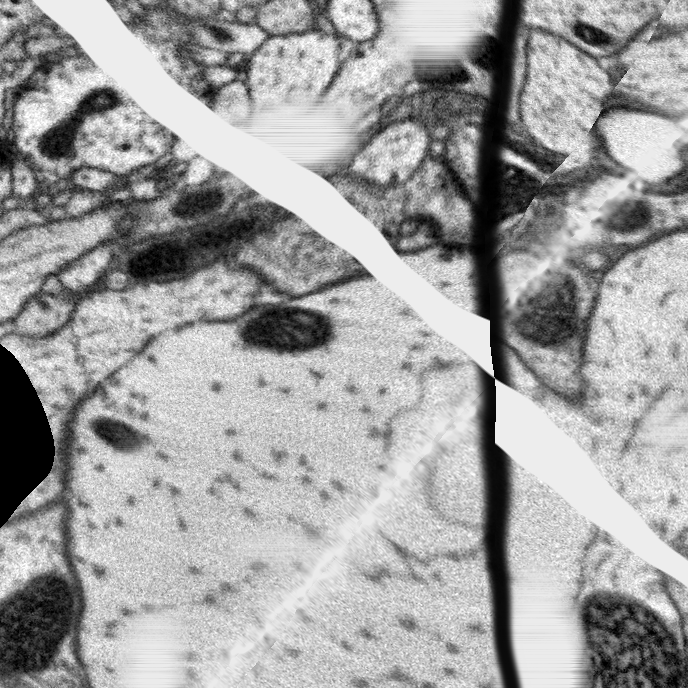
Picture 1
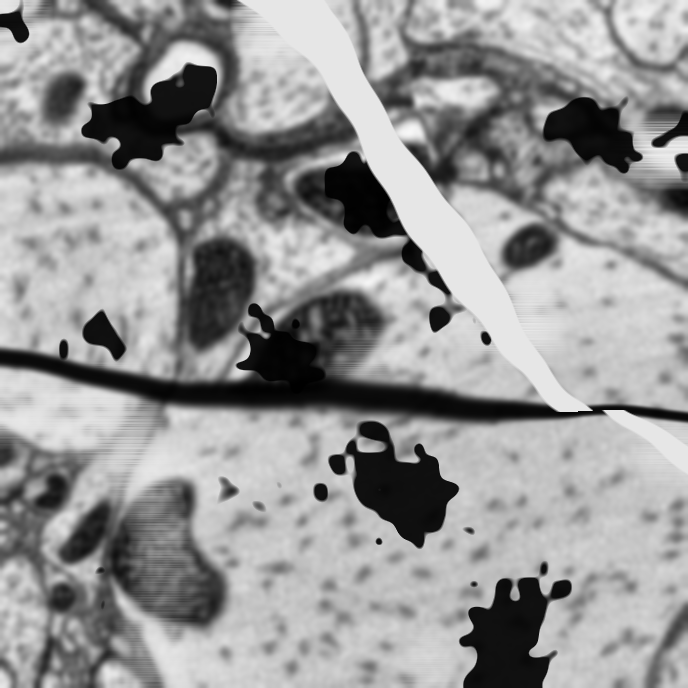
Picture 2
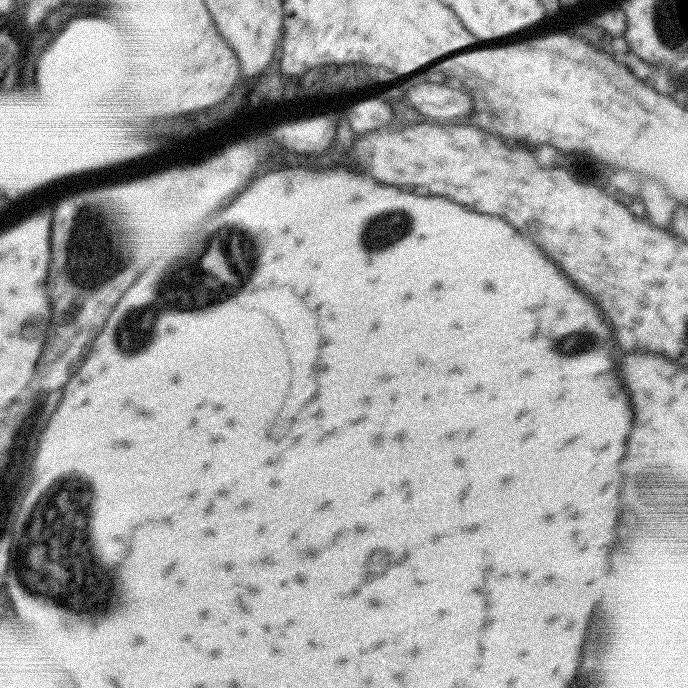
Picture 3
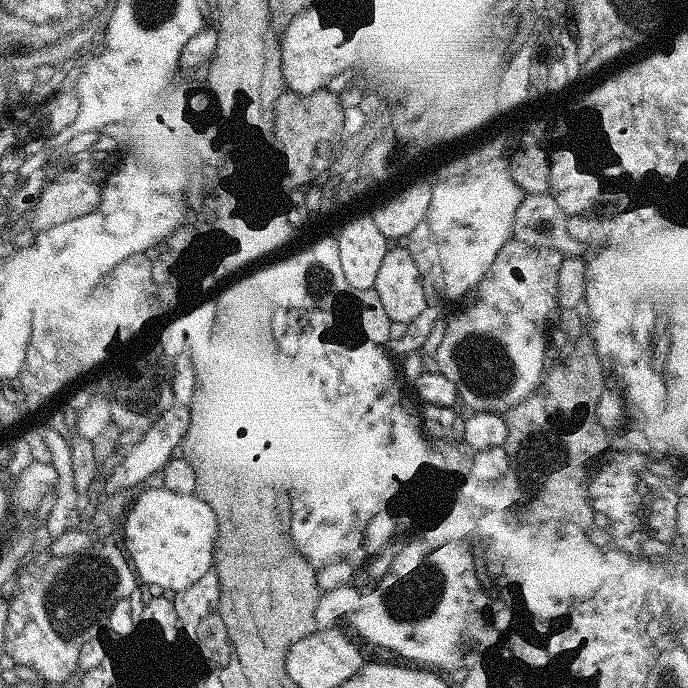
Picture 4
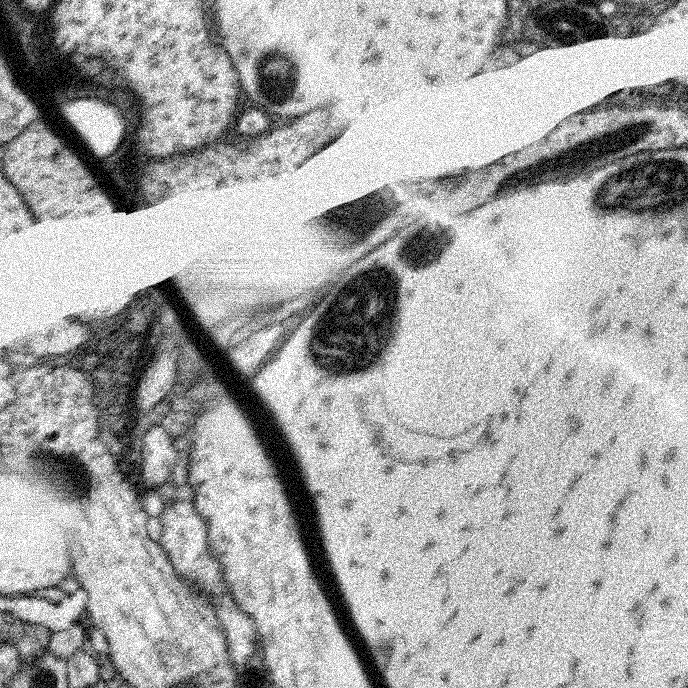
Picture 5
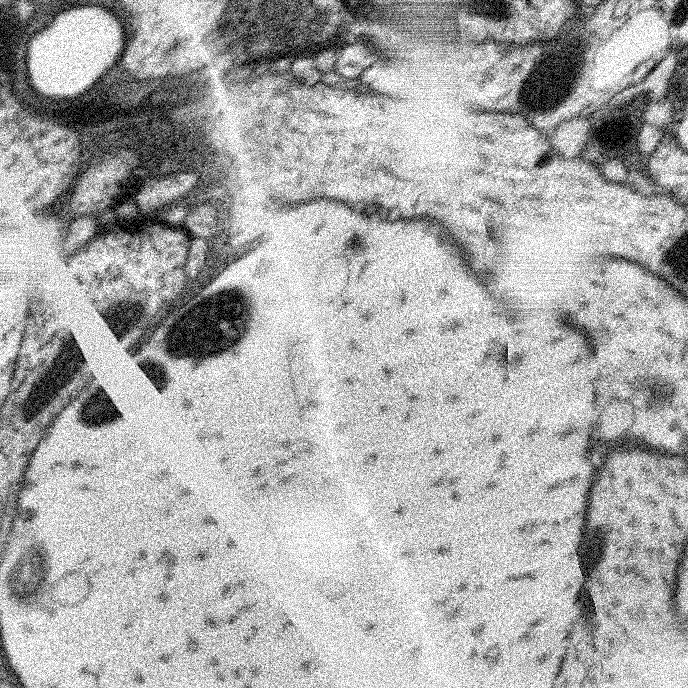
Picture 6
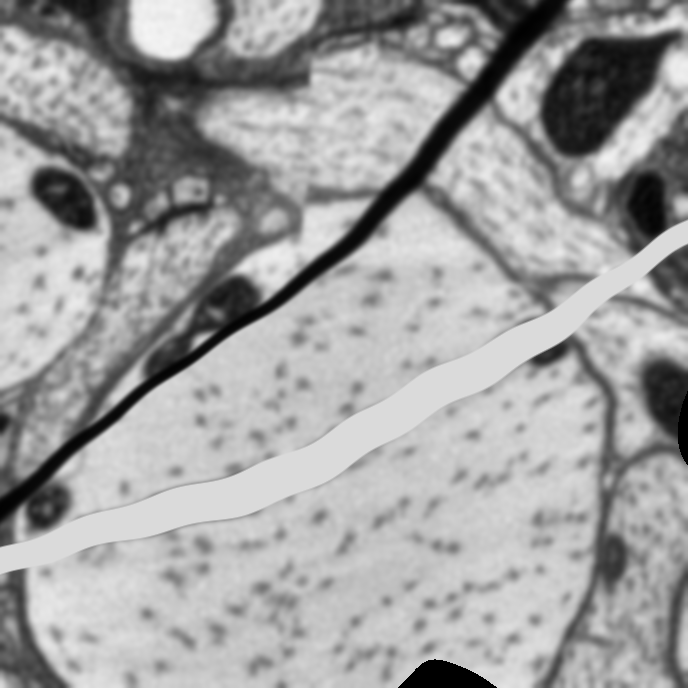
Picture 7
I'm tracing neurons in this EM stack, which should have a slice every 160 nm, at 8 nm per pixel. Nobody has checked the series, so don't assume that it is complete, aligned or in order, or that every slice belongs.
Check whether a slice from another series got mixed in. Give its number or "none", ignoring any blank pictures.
4

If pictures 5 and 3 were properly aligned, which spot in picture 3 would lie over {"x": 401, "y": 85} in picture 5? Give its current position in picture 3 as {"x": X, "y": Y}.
{"x": 15, "y": 313}

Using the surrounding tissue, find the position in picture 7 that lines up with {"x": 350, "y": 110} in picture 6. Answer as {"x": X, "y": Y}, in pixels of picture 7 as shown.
{"x": 427, "y": 98}

